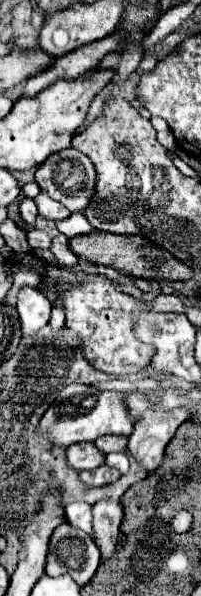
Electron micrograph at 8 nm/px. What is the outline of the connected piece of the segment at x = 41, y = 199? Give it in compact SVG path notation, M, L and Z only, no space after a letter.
M41 191L37 197L35 197L35 203L39 207L39 215L45 217L45 219L51 219L51 221L59 221L59 219L67 219L71 213L69 209L65 209L59 201L53 201L45 191Z

